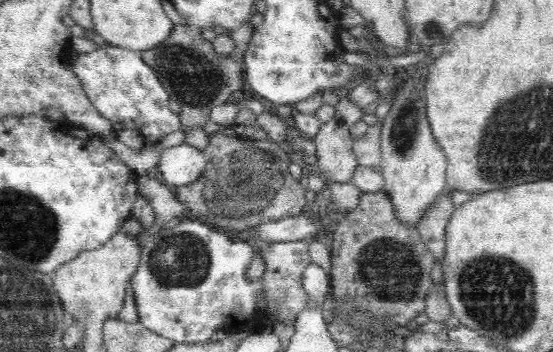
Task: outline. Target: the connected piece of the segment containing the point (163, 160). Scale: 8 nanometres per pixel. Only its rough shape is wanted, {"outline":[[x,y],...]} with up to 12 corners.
{"outline":[[186,143],[164,148],[157,176],[175,188],[200,179],[207,160]]}

